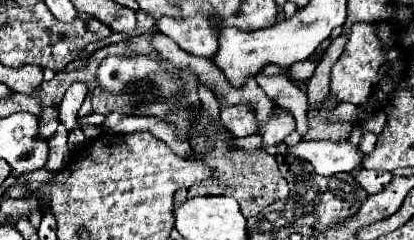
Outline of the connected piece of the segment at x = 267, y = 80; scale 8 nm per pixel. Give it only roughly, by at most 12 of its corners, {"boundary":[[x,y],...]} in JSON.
{"boundary":[[284,72],[256,74],[258,86],[308,130],[308,96]]}

